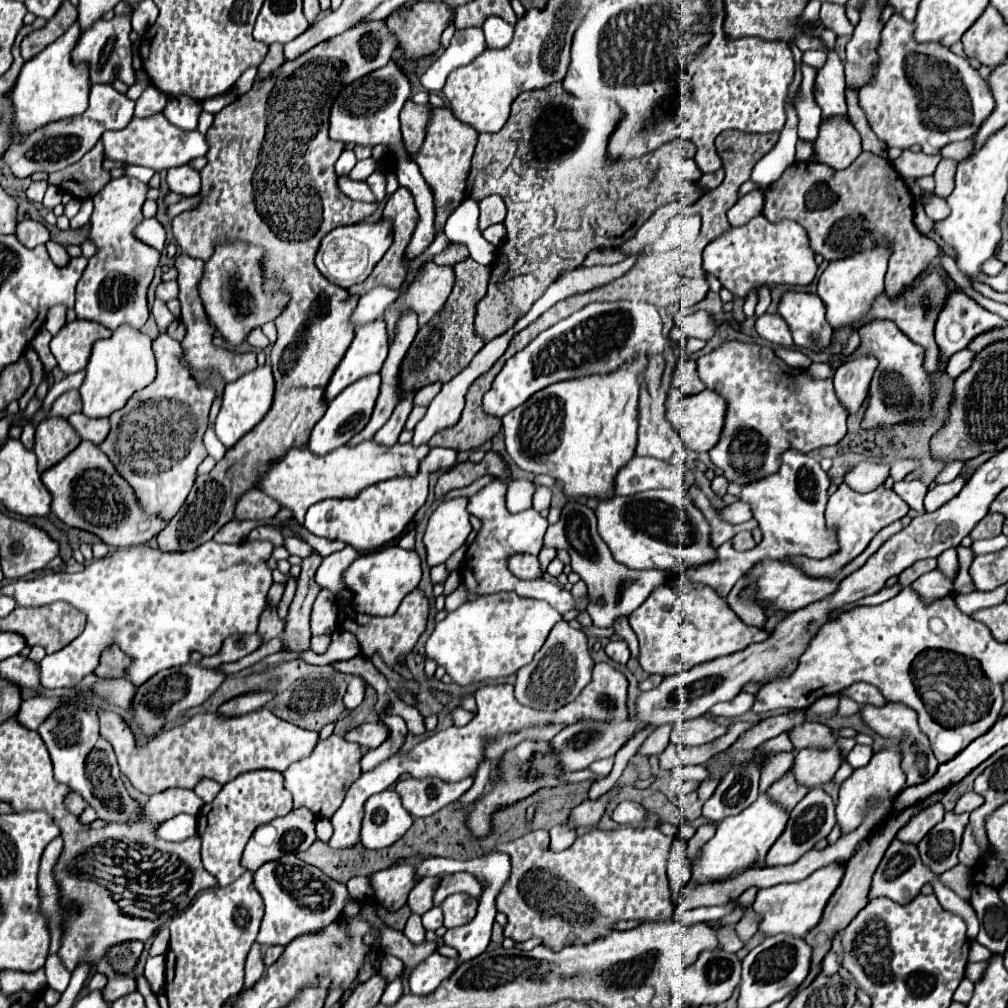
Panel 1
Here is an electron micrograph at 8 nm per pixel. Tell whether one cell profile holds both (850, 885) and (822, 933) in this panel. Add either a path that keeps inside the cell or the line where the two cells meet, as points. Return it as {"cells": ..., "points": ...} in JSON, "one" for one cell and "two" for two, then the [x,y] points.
{"cells":"one","points":[[843,910]]}

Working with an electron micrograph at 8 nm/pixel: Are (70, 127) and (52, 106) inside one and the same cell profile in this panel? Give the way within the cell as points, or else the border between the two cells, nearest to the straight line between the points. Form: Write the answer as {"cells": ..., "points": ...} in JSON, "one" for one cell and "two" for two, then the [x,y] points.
{"cells":"two","points":[[27,138],[35,130],[43,128],[43,126],[47,126],[51,122],[83,114],[88,108],[90,89]]}

